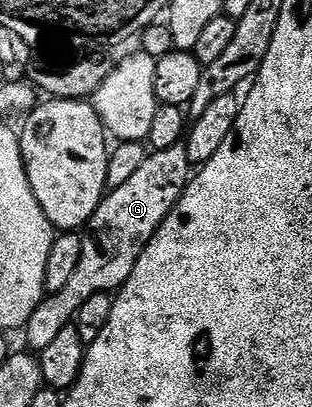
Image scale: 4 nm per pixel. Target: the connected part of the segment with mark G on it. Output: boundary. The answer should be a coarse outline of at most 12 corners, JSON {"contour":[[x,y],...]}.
{"contour":[[185,144],[107,192],[64,291],[24,336],[41,351],[92,295],[122,288],[190,184]]}

